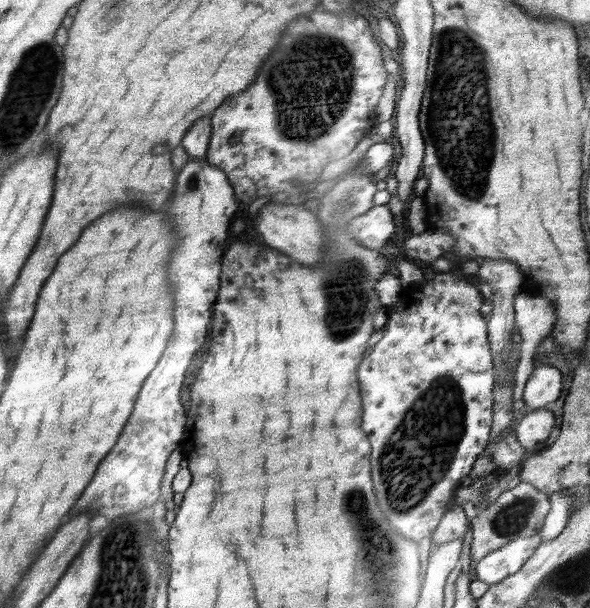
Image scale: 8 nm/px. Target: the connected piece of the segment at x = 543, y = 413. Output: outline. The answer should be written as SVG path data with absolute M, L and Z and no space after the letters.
M540 408L529 411L515 428L518 443L526 449L527 455L533 455L545 449L552 427L554 427L554 414L550 410Z

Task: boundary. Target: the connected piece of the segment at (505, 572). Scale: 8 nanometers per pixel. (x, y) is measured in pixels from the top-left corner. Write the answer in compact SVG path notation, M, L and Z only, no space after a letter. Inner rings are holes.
M539 533L506 542L476 563L476 578L489 585L503 581L522 568L541 542Z

